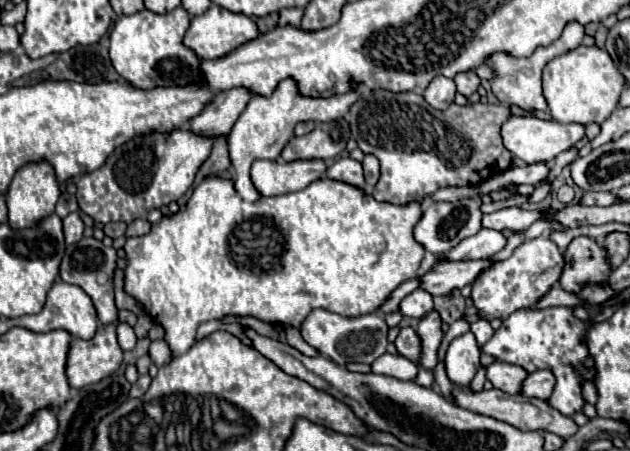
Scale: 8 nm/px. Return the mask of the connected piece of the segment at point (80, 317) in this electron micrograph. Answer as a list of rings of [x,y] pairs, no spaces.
[[[56,282],[48,292],[48,300],[46,300],[42,312],[16,318],[16,326],[24,326],[32,332],[50,332],[50,330],[60,328],[60,330],[70,332],[76,338],[90,340],[98,330],[98,316],[96,316],[96,308],[94,308],[90,296],[82,288],[78,288],[74,284],[66,284],[66,282]]]

